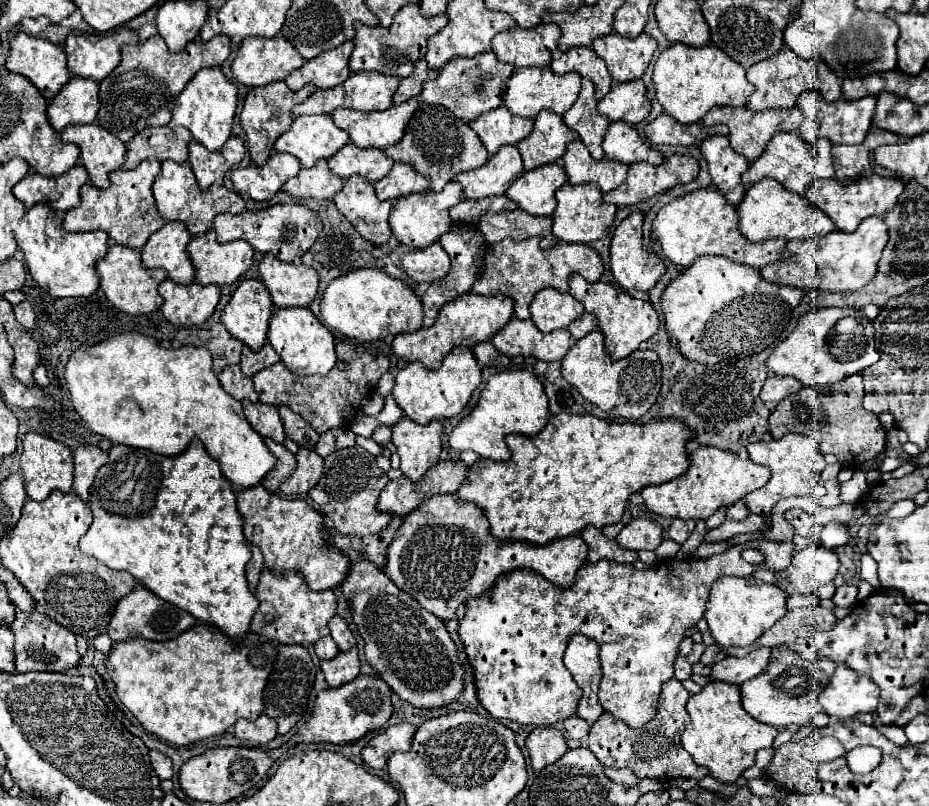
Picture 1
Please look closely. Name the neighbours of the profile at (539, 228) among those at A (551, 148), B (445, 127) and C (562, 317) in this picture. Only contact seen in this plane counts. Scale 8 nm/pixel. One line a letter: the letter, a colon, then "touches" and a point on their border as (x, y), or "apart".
A: apart
B: apart
C: apart

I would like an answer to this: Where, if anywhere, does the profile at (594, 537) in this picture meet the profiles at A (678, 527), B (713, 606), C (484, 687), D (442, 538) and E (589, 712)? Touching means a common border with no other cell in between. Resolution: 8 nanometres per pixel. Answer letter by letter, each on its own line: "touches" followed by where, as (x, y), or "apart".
A: apart
B: apart
C: touches (610, 560)
D: touches (586, 546)
E: apart

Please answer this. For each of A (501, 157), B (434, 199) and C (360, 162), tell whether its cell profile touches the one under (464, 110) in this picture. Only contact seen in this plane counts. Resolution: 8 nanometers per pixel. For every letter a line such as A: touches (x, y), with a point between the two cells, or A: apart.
A: apart
B: apart
C: apart

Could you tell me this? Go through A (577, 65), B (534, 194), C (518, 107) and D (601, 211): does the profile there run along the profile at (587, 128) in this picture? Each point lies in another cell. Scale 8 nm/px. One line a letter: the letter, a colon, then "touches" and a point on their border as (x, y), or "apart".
A: touches (593, 85)
B: apart
C: touches (577, 96)
D: apart

